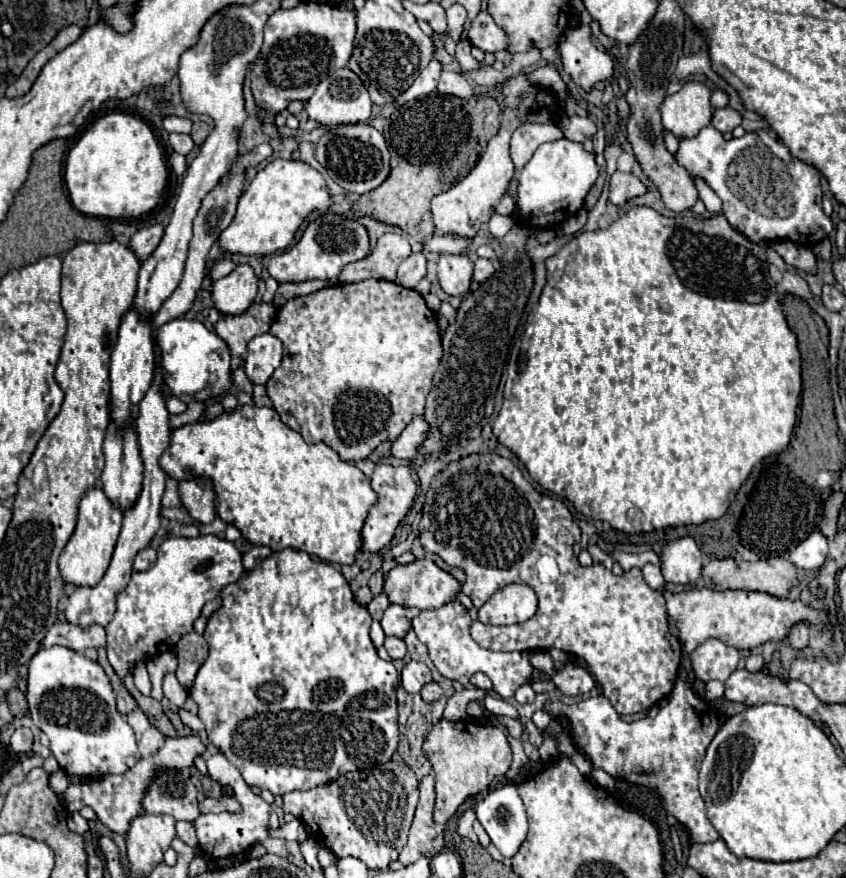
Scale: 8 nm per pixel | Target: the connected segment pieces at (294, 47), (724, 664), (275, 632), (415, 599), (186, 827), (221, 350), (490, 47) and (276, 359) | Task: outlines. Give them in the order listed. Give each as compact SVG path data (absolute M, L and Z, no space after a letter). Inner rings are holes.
M300 1L294 9L278 9L272 13L264 27L264 45L250 73L252 95L258 107L270 113L282 113L290 101L298 99L306 103L322 79L348 65L354 35L356 15L346 7Z
M708 639L692 651L692 667L696 677L702 681L726 681L738 667L738 659L738 649L724 645L720 639Z
M282 549L266 557L254 571L244 573L236 583L230 583L222 589L222 607L210 617L204 639L210 645L210 655L200 667L194 685L190 687L190 697L198 703L200 711L198 717L206 725L208 741L216 745L228 761L232 761L244 781L252 787L268 789L272 795L284 795L288 791L296 789L312 789L316 785L324 785L328 781L338 779L340 775L356 769L366 769L372 765L388 763L392 753L398 747L398 709L396 709L396 687L398 687L398 671L392 663L382 661L376 653L376 647L372 645L368 631L370 631L370 613L366 607L358 605L354 599L354 593L350 591L348 581L342 573L338 573L332 565L322 563L318 559L312 559L308 553L294 551L294 549Z
M412 561L408 565L396 565L390 569L390 573L384 577L384 593L388 595L390 603L398 603L402 607L418 607L418 609L436 609L448 601L454 599L454 595L460 591L460 585L454 577L438 569L432 561Z
M176 821L176 835L190 847L198 845L198 837L196 837L194 825L190 821Z
M174 319L170 323L164 323L162 327L154 327L152 339L160 349L160 367L162 367L162 377L166 387L170 389L172 395L180 397L184 403L190 401L208 401L214 395L222 395L230 387L230 351L228 345L212 331L204 327L204 323L194 321L194 319Z
M480 11L476 15L476 19L470 23L468 41L472 43L472 47L488 51L488 53L502 51L508 45L506 33L494 23L494 19L490 17L488 11Z
M270 333L258 335L248 343L246 377L254 385L266 385L266 381L272 377L280 361L282 361L282 343Z

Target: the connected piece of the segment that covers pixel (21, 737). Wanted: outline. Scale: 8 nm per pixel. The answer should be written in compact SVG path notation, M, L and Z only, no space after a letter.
M18 727L12 735L12 741L10 741L10 747L16 751L16 753L30 753L32 751L32 743L34 743L34 735L30 729L26 727Z

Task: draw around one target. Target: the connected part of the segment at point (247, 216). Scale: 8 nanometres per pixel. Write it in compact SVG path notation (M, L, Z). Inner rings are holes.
M274 159L256 173L248 189L242 193L236 217L218 237L218 245L230 255L272 255L284 251L292 243L294 233L306 215L316 209L328 209L328 205L330 193L316 169L300 161Z

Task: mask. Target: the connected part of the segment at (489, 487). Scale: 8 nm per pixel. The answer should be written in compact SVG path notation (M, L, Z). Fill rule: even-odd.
M486 453L486 455L468 455L468 457L462 457L458 461L452 461L444 471L440 471L432 483L430 483L430 489L426 493L426 499L424 499L424 505L422 505L422 521L420 521L420 545L424 551L428 553L436 553L440 555L450 567L460 567L464 573L466 573L466 583L462 585L462 593L466 593L474 607L482 607L490 595L498 589L502 589L504 585L510 585L510 583L530 583L530 587L542 587L542 607L536 611L536 615L524 623L518 623L518 625L508 625L508 627L494 627L494 625L484 625L480 621L472 621L472 637L486 649L492 649L492 651L526 651L526 653L534 653L534 651L548 651L550 647L554 649L560 649L580 661L586 663L588 671L594 675L594 679L600 683L602 691L606 693L608 701L612 703L612 707L616 709L618 715L632 715L632 713L640 713L640 711L646 711L650 709L656 701L660 701L664 695L668 695L674 687L674 681L676 681L676 673L678 673L679 665L682 658L681 644L679 640L670 633L668 629L668 615L666 615L666 599L664 599L664 591L670 591L670 593L682 593L686 589L692 589L692 585L674 585L674 583L664 583L664 589L658 589L654 591L652 587L646 585L646 581L642 579L642 569L640 567L634 567L622 575L614 575L612 571L608 571L606 567L582 567L578 563L578 557L572 553L572 545L576 541L580 541L580 527L576 525L570 509L558 501L558 499L552 499L540 491L536 491L526 479L524 475L520 473L520 469L506 457L500 457L498 453ZM542 555L552 555L560 567L560 579L556 583L542 583L536 575L536 559L540 559Z

